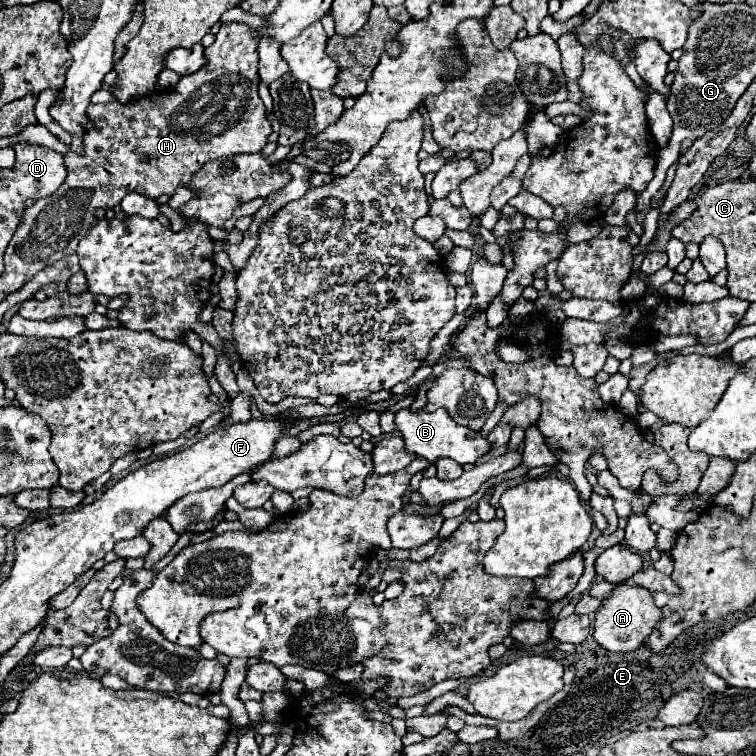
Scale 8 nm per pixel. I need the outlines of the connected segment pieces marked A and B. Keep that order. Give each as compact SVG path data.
M625 582L615 586L613 594L603 602L601 610L595 614L593 638L609 652L633 652L647 640L647 636L653 632L659 620L663 620L663 614L655 606L651 592Z
M403 408L395 414L395 424L397 424L397 430L403 434L407 452L417 454L417 456L429 460L431 464L435 464L439 458L451 458L461 466L475 464L481 456L485 456L493 450L491 442L487 438L483 438L479 432L473 432L465 426L455 424L455 420L447 414L445 408L439 408L437 412L425 412L425 410L413 412L409 408Z

